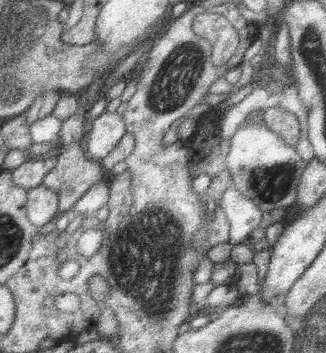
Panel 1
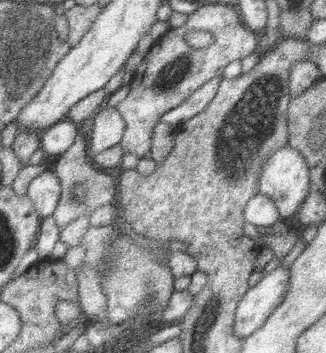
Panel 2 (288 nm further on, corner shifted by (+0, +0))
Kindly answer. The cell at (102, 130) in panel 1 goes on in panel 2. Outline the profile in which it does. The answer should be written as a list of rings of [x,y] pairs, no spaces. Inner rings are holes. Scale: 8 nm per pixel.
[[[101,106],[99,114],[95,116],[93,122],[93,132],[91,132],[91,142],[89,142],[89,150],[87,156],[97,156],[103,150],[115,146],[121,142],[123,132],[125,132],[125,120],[121,118],[121,112],[117,112],[117,108],[107,108]]]

